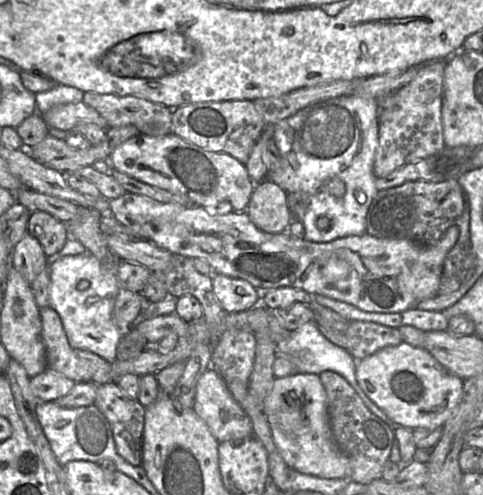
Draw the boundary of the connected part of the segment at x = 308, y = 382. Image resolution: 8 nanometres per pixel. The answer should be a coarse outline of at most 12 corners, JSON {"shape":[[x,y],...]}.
{"shape":[[318,374],[275,378],[264,408],[290,469],[349,478]]}

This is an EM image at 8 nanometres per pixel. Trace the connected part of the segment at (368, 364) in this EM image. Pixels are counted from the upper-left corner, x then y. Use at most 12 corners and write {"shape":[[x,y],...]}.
{"shape":[[402,342],[357,363],[403,427],[442,428],[464,380]]}

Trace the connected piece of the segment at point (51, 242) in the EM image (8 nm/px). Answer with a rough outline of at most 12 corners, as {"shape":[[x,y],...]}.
{"shape":[[43,211],[31,212],[27,233],[48,258],[71,237],[64,222]]}

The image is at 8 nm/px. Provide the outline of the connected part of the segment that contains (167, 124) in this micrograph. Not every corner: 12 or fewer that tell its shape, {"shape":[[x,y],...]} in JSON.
{"shape":[[85,92],[106,128],[172,133],[172,109],[147,99]]}

